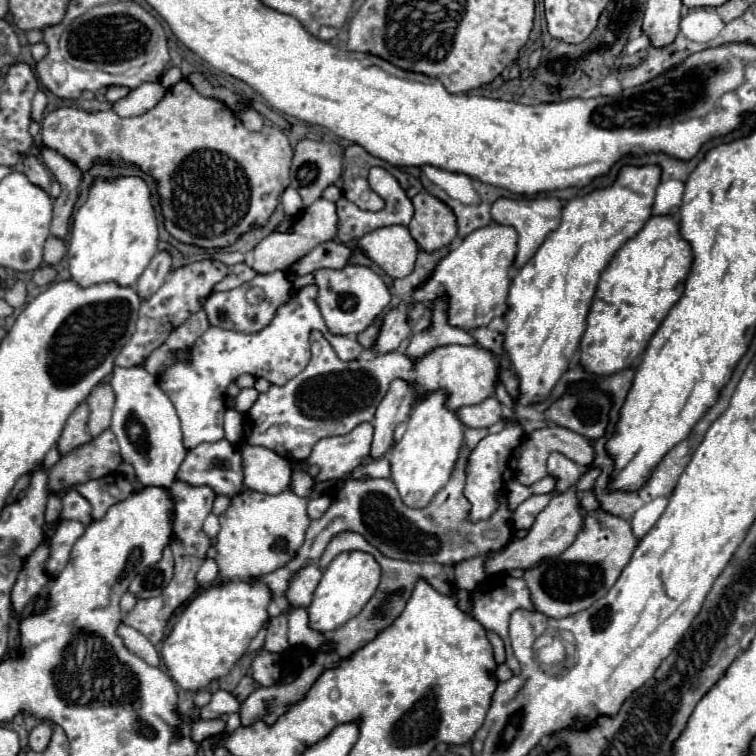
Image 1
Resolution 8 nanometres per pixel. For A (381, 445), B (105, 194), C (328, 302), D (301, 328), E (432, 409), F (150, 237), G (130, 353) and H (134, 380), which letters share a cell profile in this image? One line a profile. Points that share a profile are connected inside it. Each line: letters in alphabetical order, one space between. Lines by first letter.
A
B F
C
D
E
G
H

